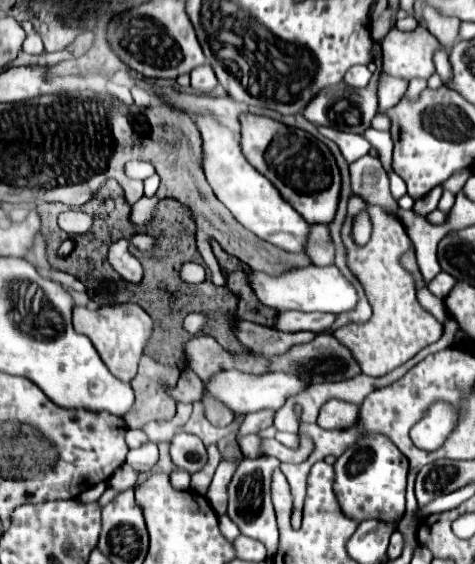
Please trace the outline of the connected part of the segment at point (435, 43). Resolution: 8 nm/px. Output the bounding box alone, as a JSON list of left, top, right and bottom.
[382,25,450,81]

